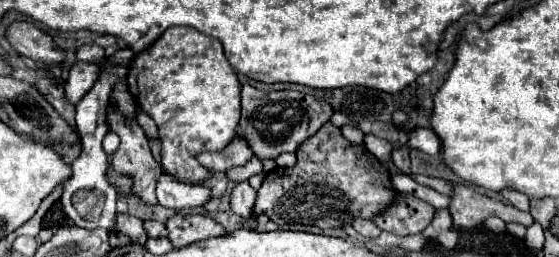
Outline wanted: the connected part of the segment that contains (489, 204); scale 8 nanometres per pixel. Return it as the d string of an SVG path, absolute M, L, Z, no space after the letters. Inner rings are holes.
M451 183L451 187L453 187L453 195L451 195L449 211L455 227L477 227L491 215L501 217L505 223L511 223L511 221L517 221L523 225L533 223L533 217L527 211L519 211L513 205L505 205L491 197L479 195L467 185Z

